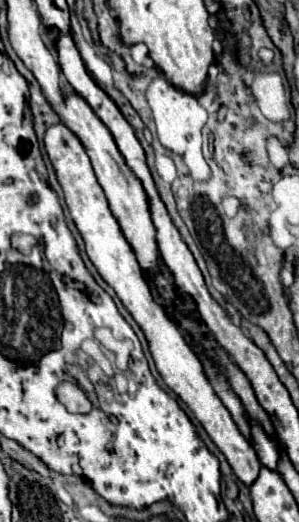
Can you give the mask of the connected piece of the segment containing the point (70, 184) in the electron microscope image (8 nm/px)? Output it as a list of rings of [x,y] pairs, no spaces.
[[[58,123],[46,130],[44,146],[46,146],[48,158],[50,158],[50,162],[56,170],[58,182],[64,190],[64,198],[66,198],[66,206],[70,210],[70,216],[72,216],[72,220],[74,220],[74,224],[76,224],[76,228],[78,228],[78,232],[80,232],[80,236],[86,244],[86,254],[88,254],[90,262],[94,264],[94,268],[98,270],[102,280],[110,288],[114,288],[114,292],[120,298],[120,302],[124,304],[124,308],[132,314],[136,324],[142,328],[142,332],[148,340],[148,348],[150,348],[150,354],[154,358],[154,364],[156,364],[162,380],[166,382],[166,386],[172,388],[174,394],[178,398],[182,398],[182,402],[194,412],[196,420],[204,426],[206,434],[212,438],[212,442],[218,446],[218,450],[230,462],[234,474],[246,486],[250,486],[258,478],[260,460],[256,458],[256,452],[246,442],[246,438],[240,434],[240,430],[234,424],[230,412],[224,408],[224,404],[220,402],[220,398],[212,390],[208,378],[204,376],[200,360],[196,358],[196,354],[186,344],[178,326],[154,302],[154,298],[150,294],[150,288],[148,288],[148,284],[142,276],[142,268],[140,268],[140,264],[134,256],[134,250],[132,250],[132,246],[128,246],[116,218],[112,216],[112,212],[108,208],[108,200],[104,196],[104,190],[96,180],[90,158],[84,152],[80,140],[64,124]]]

